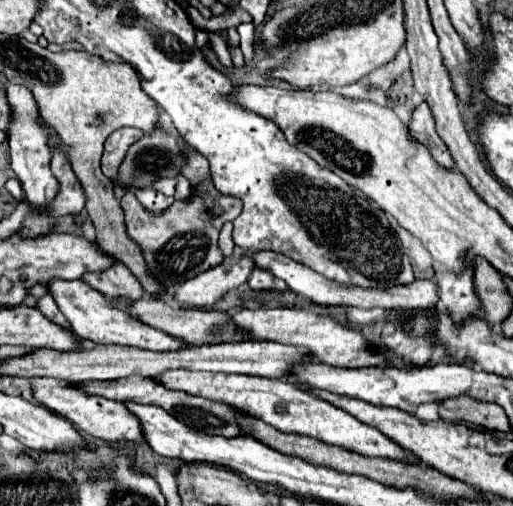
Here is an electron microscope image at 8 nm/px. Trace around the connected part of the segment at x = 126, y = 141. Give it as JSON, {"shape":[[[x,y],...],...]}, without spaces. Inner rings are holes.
{"shape":[[[121,127],[113,131],[104,144],[104,152],[101,159],[102,172],[111,179],[117,181],[119,167],[131,147],[131,143],[139,141],[145,133],[135,127]]]}

